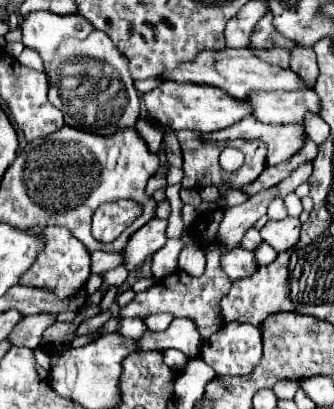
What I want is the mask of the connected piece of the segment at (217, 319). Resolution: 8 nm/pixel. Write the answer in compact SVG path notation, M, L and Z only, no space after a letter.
M220 211L216 213L208 213L204 217L200 217L194 227L192 233L194 237L198 235L198 241L206 253L206 271L200 277L190 277L184 271L176 271L168 277L164 277L162 281L158 281L156 285L152 285L148 291L138 293L126 307L120 309L120 317L148 317L154 313L172 313L174 317L188 317L194 321L198 333L202 339L208 339L210 335L214 335L214 331L218 327L224 325L222 321L222 309L220 309L220 299L230 291L230 277L224 275L224 271L220 269L220 255L224 253L224 247L218 243L218 225L220 221Z

